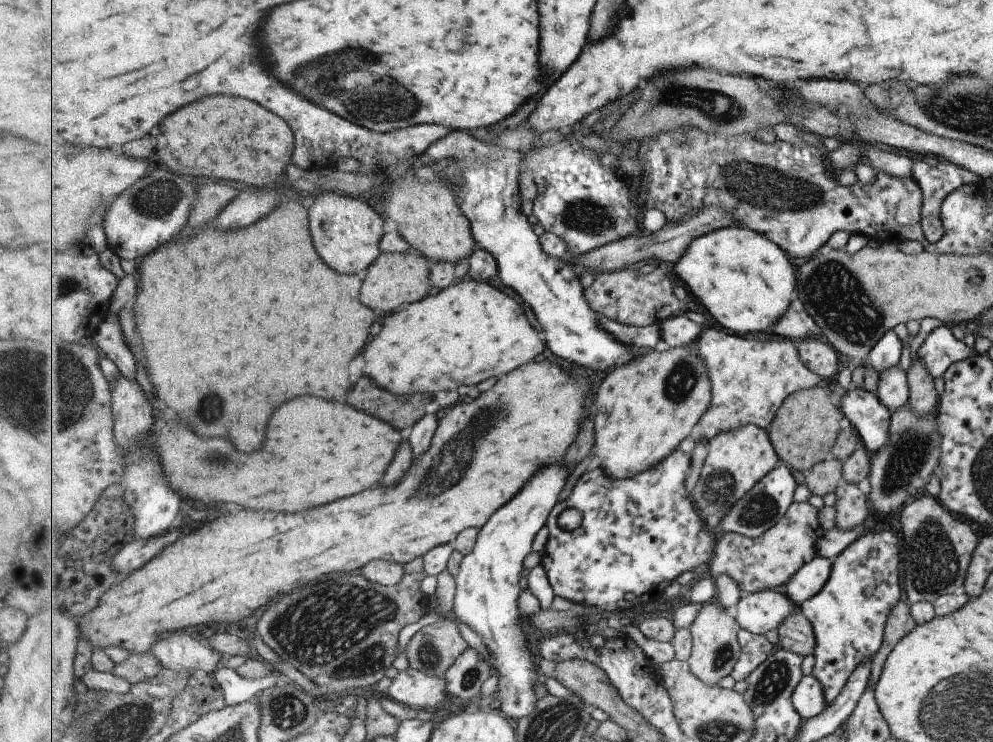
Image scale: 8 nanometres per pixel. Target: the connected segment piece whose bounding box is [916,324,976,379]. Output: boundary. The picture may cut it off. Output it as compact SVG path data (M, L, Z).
M944 324L933 328L916 350L923 360L927 372L934 378L943 376L951 364L971 358L976 352L967 348L962 340L957 340Z

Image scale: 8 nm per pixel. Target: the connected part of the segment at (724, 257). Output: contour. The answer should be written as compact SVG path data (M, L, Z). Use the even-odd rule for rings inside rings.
M736 225L723 226L723 228L717 228L713 232L707 232L707 234L701 234L699 238L691 240L691 242L685 248L685 254L681 256L681 260L674 264L676 270L677 279L682 285L694 295L695 300L701 303L701 307L707 310L715 320L717 320L727 330L732 331L735 334L755 334L755 332L765 332L769 334L776 334L773 330L773 326L785 316L785 312L789 312L789 308L793 304L793 298L798 297L797 294L797 275L795 270L794 259L792 259L788 253L786 253L777 242L773 242L771 238L755 230L749 230L749 228L743 228Z

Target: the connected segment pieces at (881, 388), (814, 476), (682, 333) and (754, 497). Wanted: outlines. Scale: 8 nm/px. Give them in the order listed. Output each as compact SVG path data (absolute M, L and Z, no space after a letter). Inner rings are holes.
M898 364L877 374L876 394L890 414L908 402L906 373Z
M824 459L817 462L809 470L804 483L811 495L823 496L834 492L839 480L842 479L842 461L837 459Z
M675 315L661 321L661 336L663 336L663 346L689 346L691 342L700 340L703 328L691 318L683 315Z
M780 465L773 469L771 473L763 477L723 518L721 522L724 533L741 534L749 538L763 536L767 530L777 526L785 514L792 508L793 496L797 490L797 480L793 476L791 469L787 466Z

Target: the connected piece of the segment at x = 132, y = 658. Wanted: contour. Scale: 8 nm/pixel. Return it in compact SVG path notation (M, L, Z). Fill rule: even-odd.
M151 652L131 654L123 662L115 665L111 674L117 678L136 685L154 677L163 668L159 660Z

